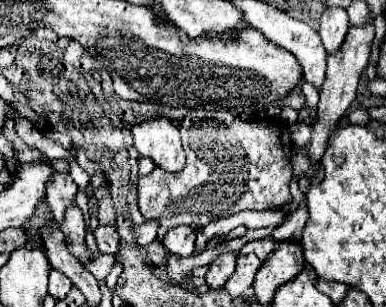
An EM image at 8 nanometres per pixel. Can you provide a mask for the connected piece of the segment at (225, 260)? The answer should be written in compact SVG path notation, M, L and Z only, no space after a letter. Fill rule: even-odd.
M222 254L210 264L210 270L206 274L206 286L210 290L220 290L224 282L232 276L232 270L236 266L236 254Z

